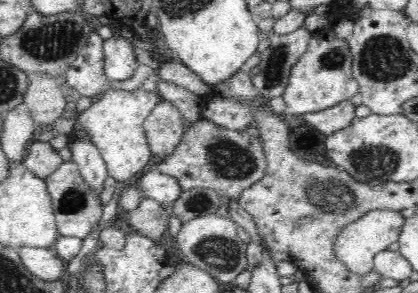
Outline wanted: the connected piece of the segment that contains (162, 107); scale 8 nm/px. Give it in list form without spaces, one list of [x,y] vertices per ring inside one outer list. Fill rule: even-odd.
[[[160,100],[144,119],[143,131],[153,160],[160,162],[174,154],[185,128],[176,108]]]

